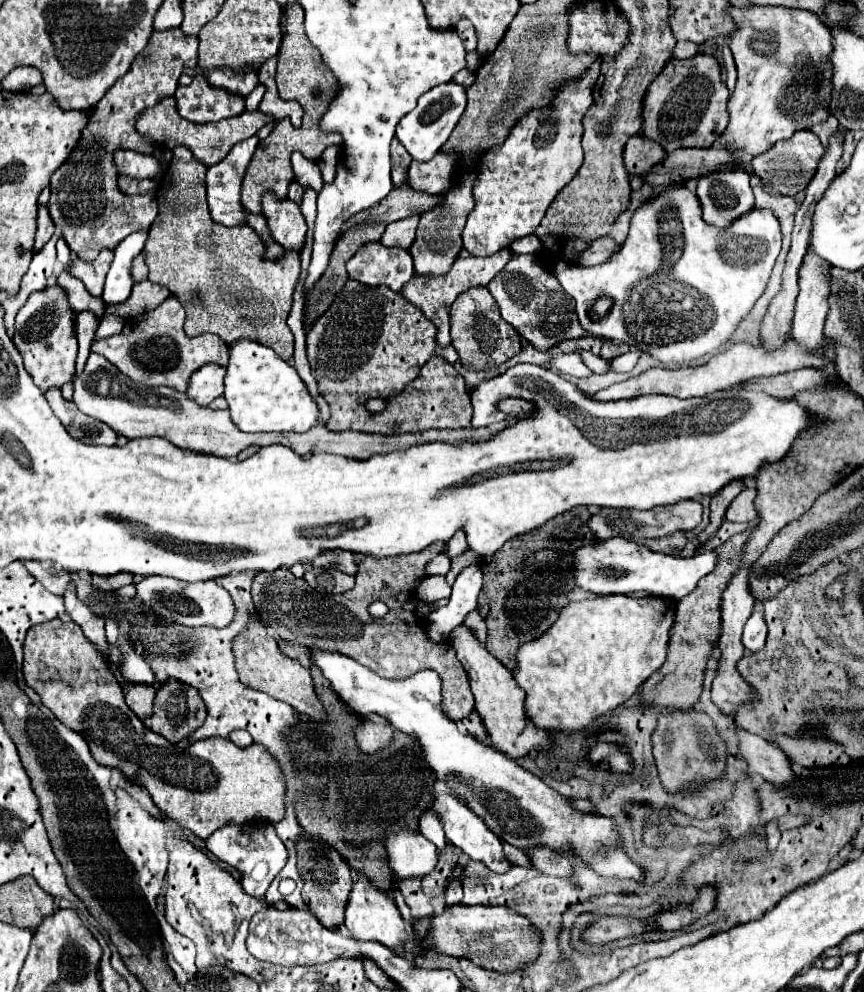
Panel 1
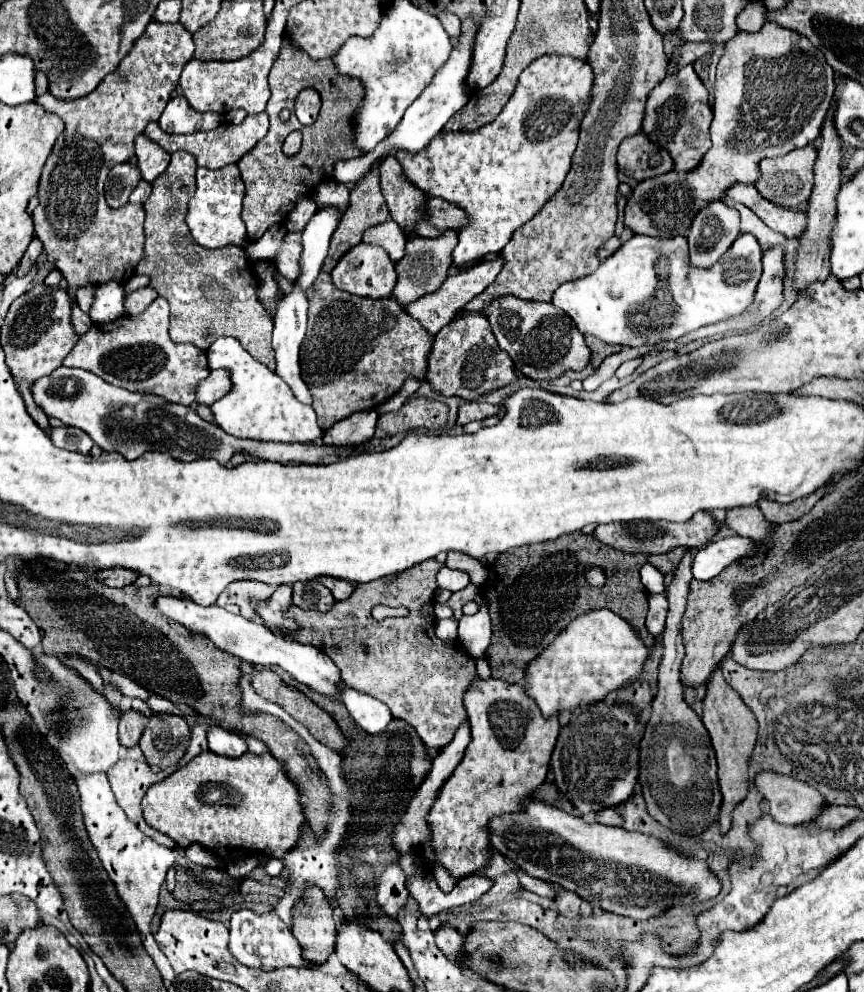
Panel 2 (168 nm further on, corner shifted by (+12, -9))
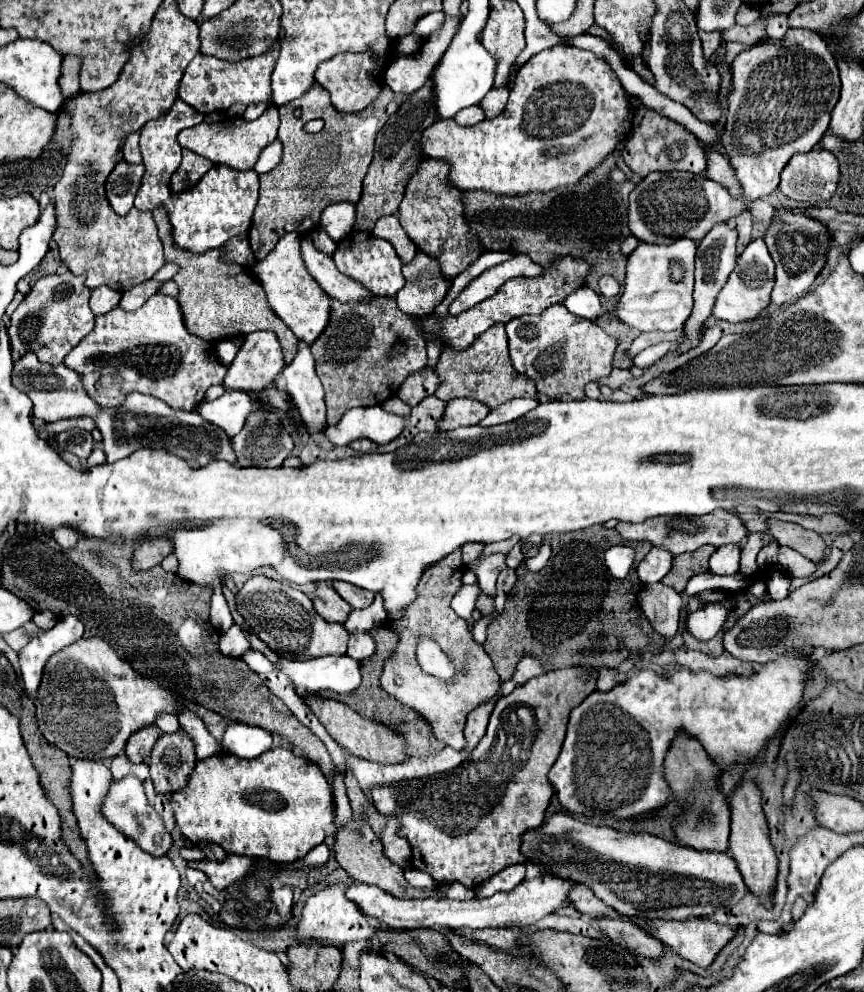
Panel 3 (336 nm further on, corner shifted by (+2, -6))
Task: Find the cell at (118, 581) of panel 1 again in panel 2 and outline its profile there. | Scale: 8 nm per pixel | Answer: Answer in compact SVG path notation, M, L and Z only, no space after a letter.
M105 569L105 571L99 571L95 577L107 587L125 587L137 579L137 573L129 569Z

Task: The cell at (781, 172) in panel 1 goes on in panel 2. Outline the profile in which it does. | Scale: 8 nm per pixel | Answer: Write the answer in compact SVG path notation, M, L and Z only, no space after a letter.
M813 145L789 151L783 157L775 157L775 159L763 159L761 163L761 177L757 179L755 187L757 191L769 199L771 203L779 205L779 207L803 207L811 195L813 189L813 163L817 157L817 149Z

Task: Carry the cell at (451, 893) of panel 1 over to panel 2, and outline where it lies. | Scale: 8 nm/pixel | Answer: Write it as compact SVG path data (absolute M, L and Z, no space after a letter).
M443 923L439 929L435 929L435 941L437 941L437 947L453 961L457 961L457 953L461 951L463 947L463 935L461 931L453 929L449 923Z

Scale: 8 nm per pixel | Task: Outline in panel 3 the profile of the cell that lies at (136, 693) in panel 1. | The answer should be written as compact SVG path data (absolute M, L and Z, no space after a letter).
M145 726L141 728L139 732L135 732L129 742L127 742L127 748L125 748L125 754L127 758L133 762L133 764L139 764L139 762L145 762L153 750L153 744L157 742L157 738L161 736L161 730L157 726Z

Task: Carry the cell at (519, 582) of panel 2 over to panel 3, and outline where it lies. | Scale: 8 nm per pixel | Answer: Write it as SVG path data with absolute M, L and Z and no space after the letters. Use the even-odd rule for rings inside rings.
M603 526L549 534L543 542L553 548L549 564L541 572L529 572L525 564L517 568L517 584L507 596L505 610L487 628L483 648L503 682L511 680L523 656L537 656L545 672L549 672L577 664L615 668L623 662L613 654L619 648L629 648L629 654L645 654L645 650L663 648L665 638L651 628L639 608L637 594L643 584L635 568L627 578L617 580L609 574L603 558L611 546L633 546L639 556L643 556L651 548L649 542L623 540L617 530L607 530ZM635 544L643 544L643 548ZM587 650L599 650L599 654L587 656Z

